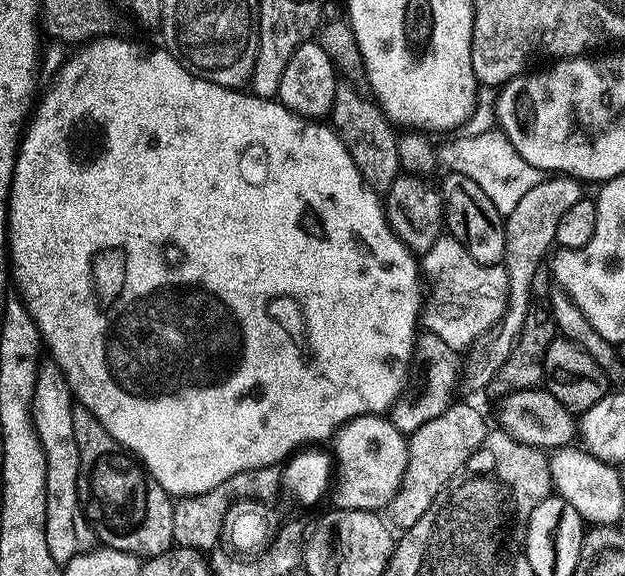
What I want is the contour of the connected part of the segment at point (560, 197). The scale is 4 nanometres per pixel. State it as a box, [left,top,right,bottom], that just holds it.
[460,177,583,391]

